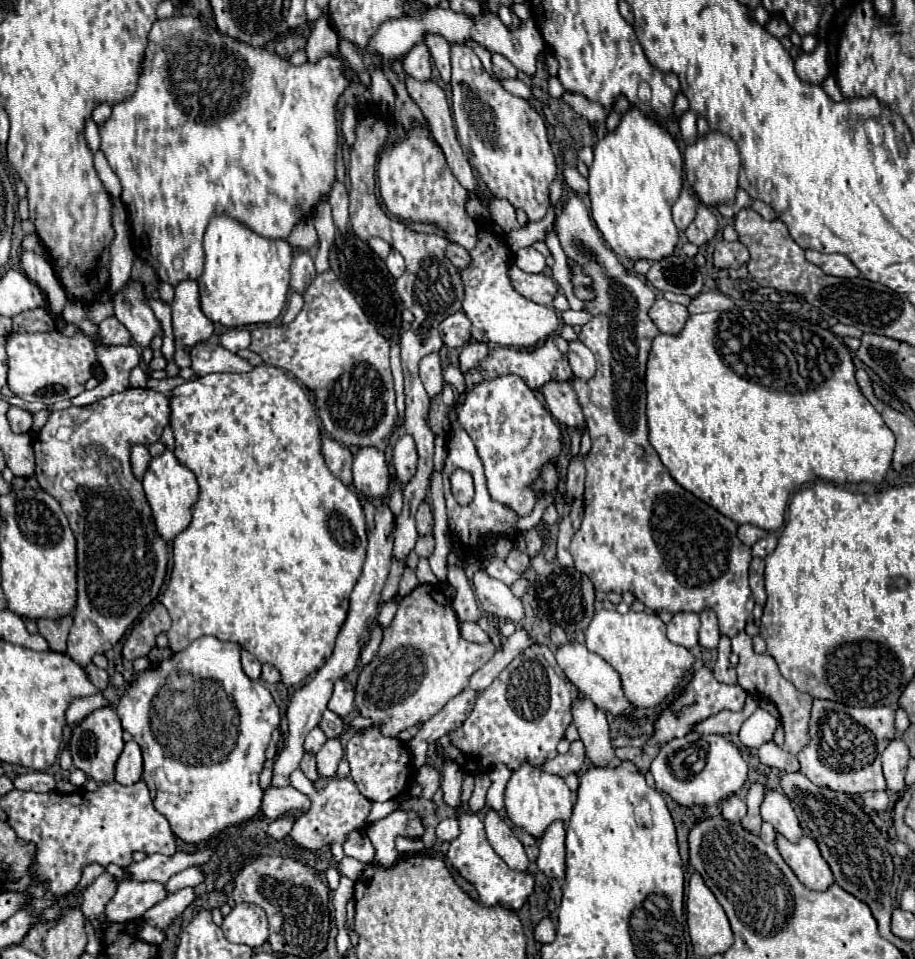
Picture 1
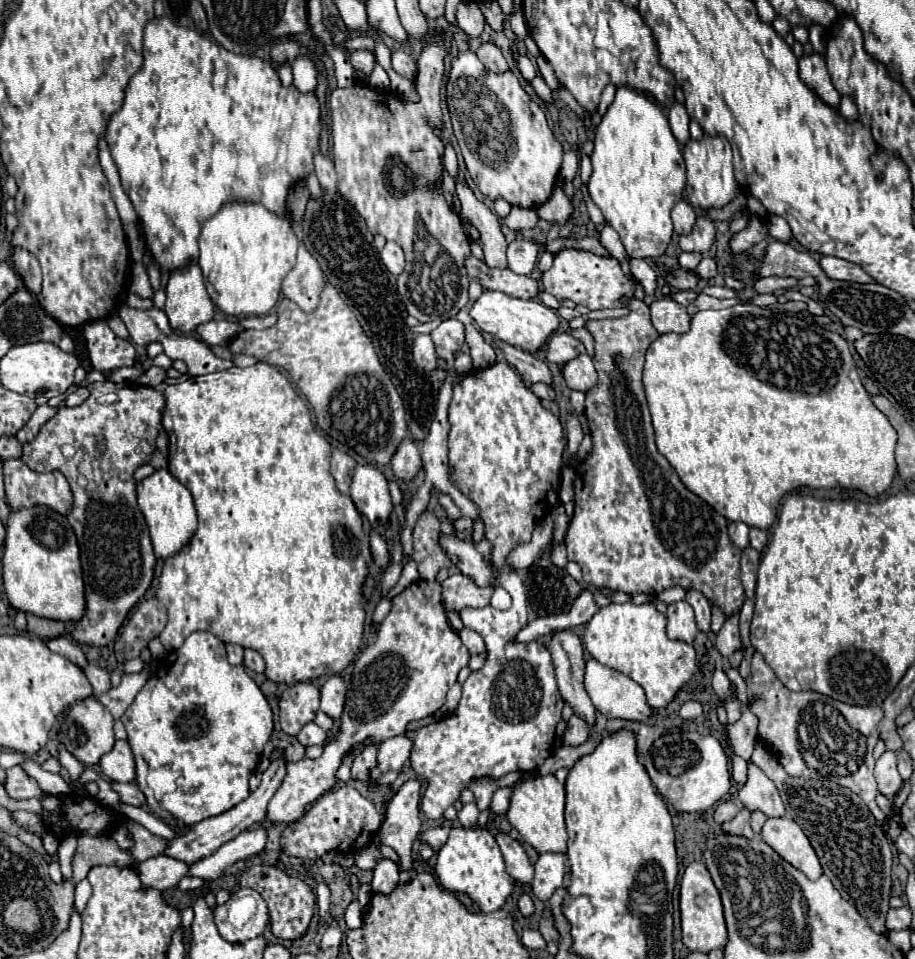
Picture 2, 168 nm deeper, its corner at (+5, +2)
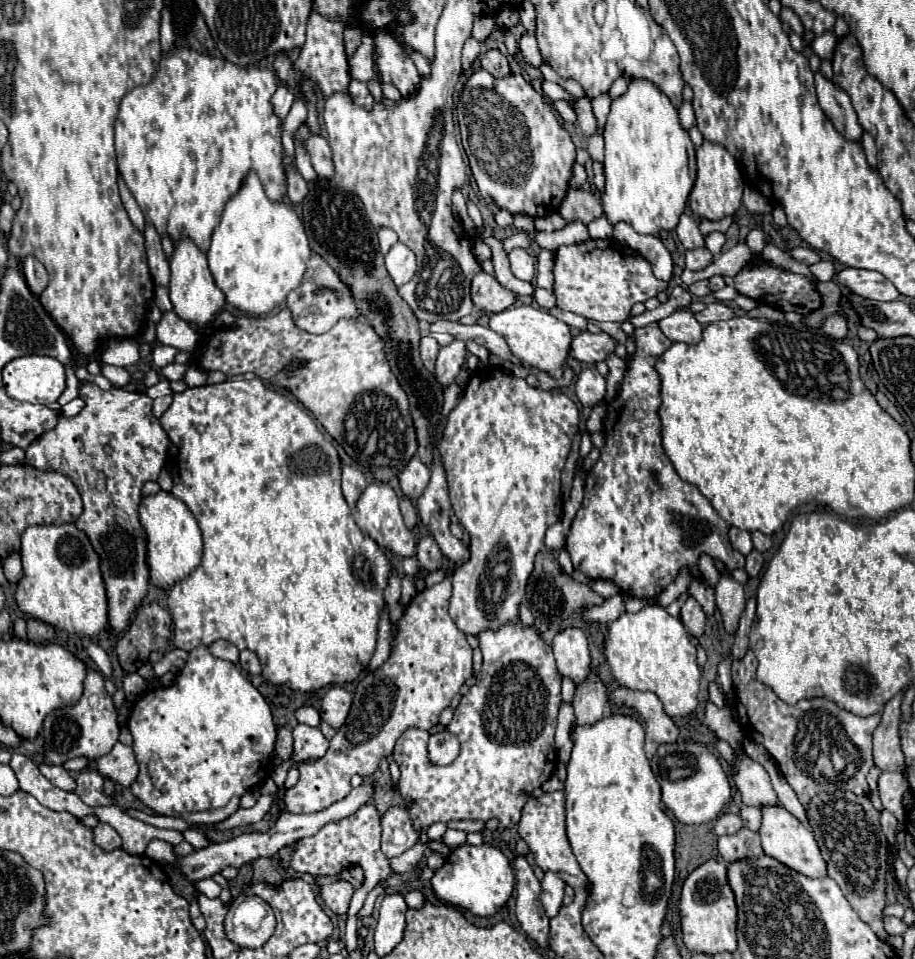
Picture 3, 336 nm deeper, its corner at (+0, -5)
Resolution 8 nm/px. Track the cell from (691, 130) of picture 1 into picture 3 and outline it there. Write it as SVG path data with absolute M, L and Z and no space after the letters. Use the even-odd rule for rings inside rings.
M684 102L678 110L678 116L680 116L680 124L684 130L688 130L690 126L696 124L696 118L694 118L694 110L692 110L692 104L690 102Z

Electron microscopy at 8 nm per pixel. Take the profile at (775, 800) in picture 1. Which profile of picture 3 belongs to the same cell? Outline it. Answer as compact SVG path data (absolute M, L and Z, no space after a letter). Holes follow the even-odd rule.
M742 756L738 762L738 772L734 776L734 782L740 790L742 802L746 806L754 806L754 808L762 808L762 806L780 806L780 800L770 784L770 776L764 770L764 766L760 766L758 762L754 762L748 756Z

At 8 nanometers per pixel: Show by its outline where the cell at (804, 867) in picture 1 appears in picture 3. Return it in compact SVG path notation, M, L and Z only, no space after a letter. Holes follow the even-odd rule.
M766 806L762 808L762 826L760 826L762 848L768 856L776 858L778 862L786 864L788 868L808 876L808 878L822 878L826 876L826 862L822 860L820 848L812 836L812 832L800 824L788 810L782 806Z

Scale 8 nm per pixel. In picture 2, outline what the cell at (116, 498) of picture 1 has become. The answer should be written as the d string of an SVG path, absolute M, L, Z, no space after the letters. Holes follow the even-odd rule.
M111 381L105 383L91 383L87 385L89 397L77 407L65 407L61 405L53 419L49 419L39 435L23 445L21 461L29 465L33 471L55 471L59 469L75 495L73 509L69 513L69 523L75 529L79 549L81 549L81 563L83 563L83 575L85 575L85 597L87 597L87 609L83 619L77 623L73 637L79 643L103 647L111 643L131 611L131 607L143 597L143 593L149 589L153 579L153 567L155 567L155 555L151 537L143 519L143 513L137 505L137 493L135 493L135 479L133 473L137 467L151 461L153 451L157 449L157 431L161 433L161 411L165 407L165 399L159 391L145 385L117 385ZM69 443L75 445L77 453L67 459L61 453L61 447Z

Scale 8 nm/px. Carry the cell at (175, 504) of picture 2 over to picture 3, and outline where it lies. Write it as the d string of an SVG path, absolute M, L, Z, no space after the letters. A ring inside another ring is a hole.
M158 492L142 498L140 522L148 536L150 580L160 588L170 588L186 578L202 558L202 532L190 508L170 492Z

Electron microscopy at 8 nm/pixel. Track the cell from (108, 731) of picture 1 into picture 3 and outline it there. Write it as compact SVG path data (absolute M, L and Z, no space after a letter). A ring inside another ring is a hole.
M88 668L84 680L84 694L76 706L66 706L54 710L44 720L44 742L46 742L46 762L62 764L70 758L88 758L98 760L108 754L112 746L118 742L118 722L116 722L116 706L110 694L104 690L104 678L100 672Z

